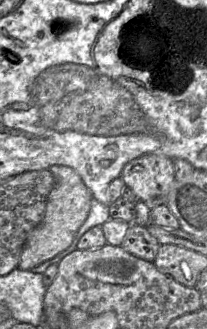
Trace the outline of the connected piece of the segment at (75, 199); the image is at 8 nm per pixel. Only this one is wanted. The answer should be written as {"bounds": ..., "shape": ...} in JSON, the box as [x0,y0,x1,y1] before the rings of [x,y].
{"bounds":[18,165,92,270],"shape":[[[55,165],[49,170],[55,178],[56,184],[48,195],[43,220],[27,236],[18,264],[18,269],[21,270],[32,270],[66,250],[85,222],[92,204],[91,192],[72,168]]]}

